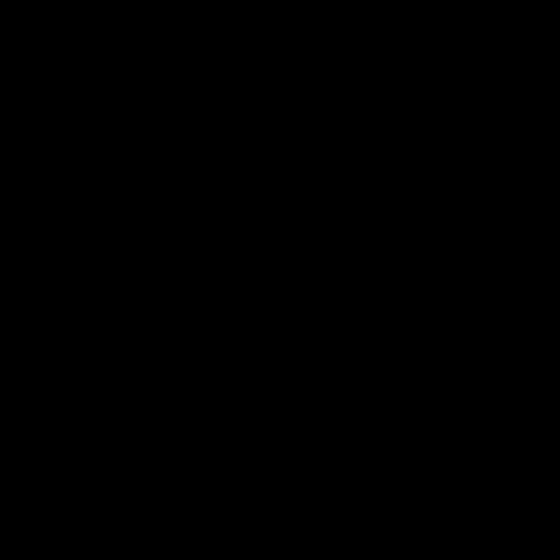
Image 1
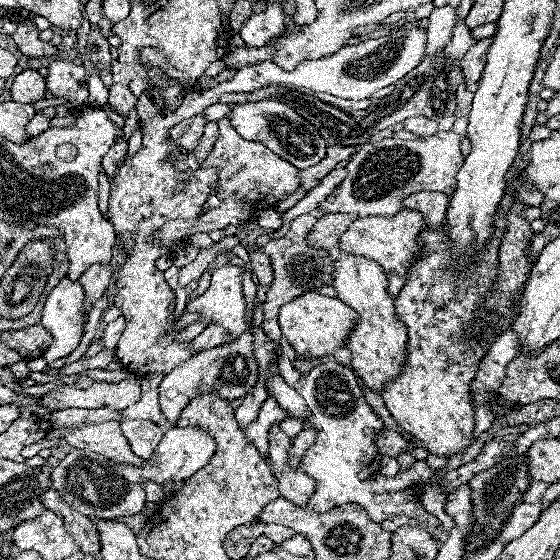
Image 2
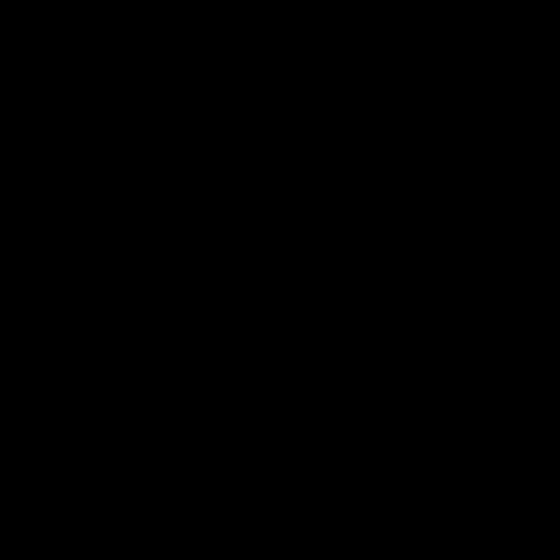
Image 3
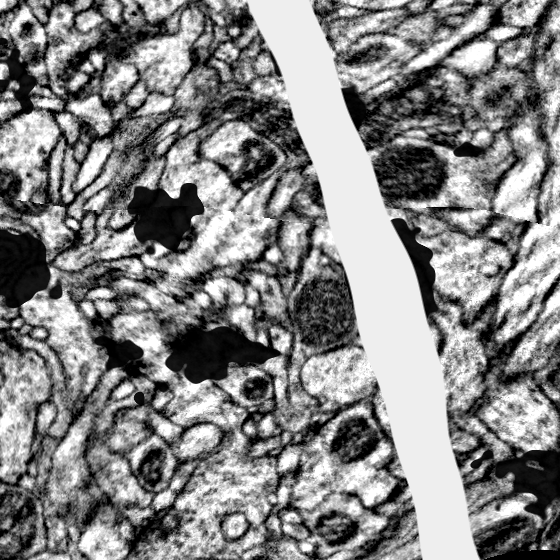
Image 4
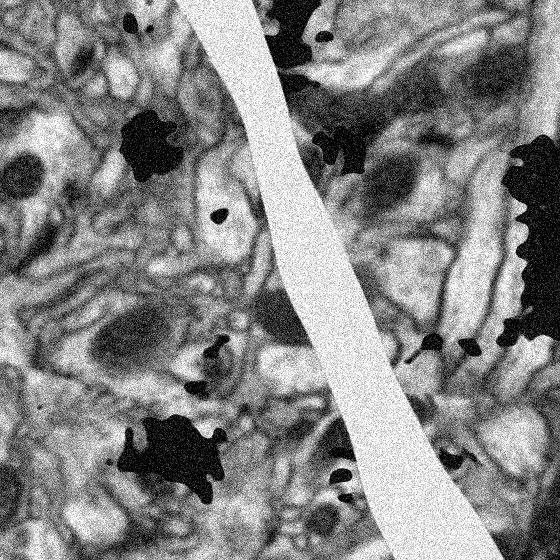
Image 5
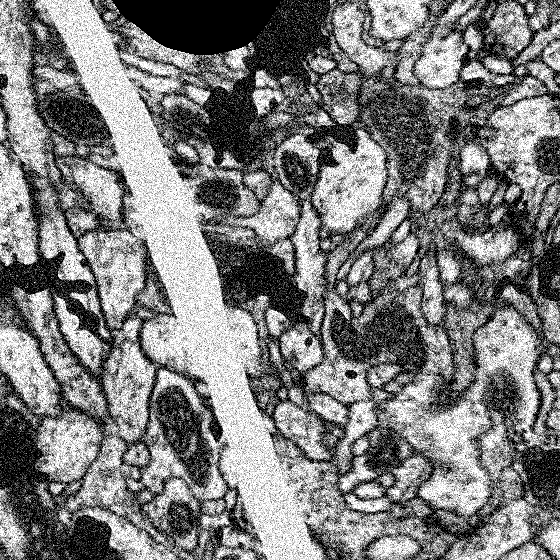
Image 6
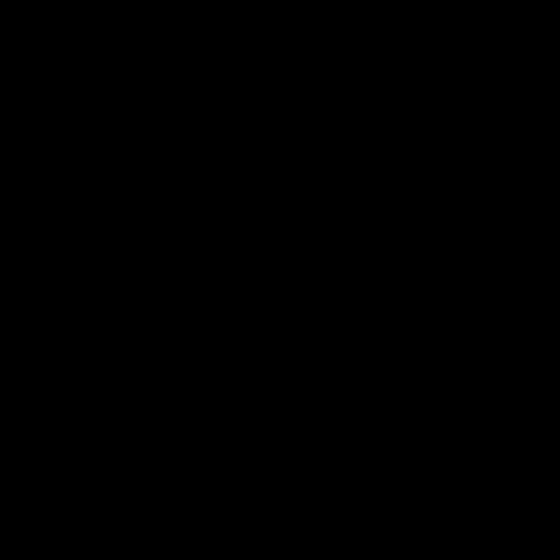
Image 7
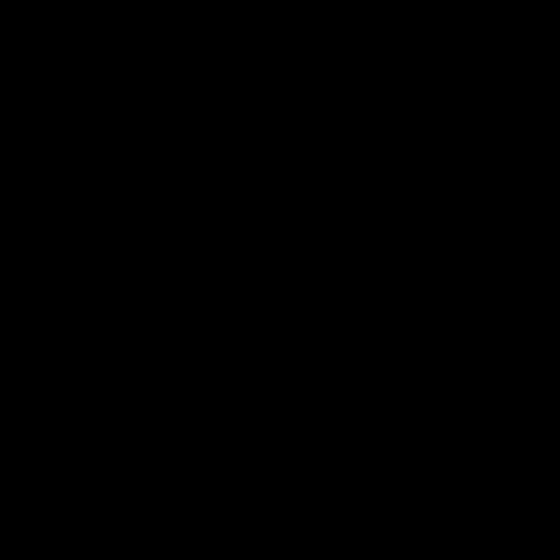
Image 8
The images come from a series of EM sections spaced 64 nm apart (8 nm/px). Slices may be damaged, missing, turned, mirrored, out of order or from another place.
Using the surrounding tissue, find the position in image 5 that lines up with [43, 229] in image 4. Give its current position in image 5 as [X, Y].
[23, 217]

